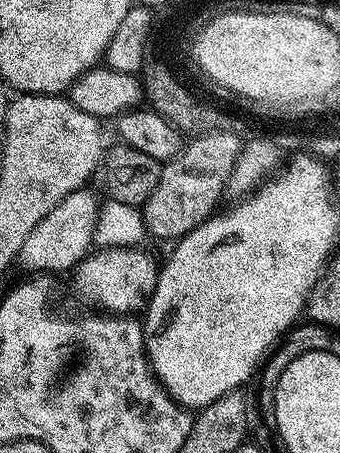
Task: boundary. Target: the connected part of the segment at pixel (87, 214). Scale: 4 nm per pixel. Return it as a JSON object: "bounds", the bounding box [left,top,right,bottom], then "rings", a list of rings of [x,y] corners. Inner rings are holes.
{"bounds":[20,187,100,275],"rings":[[[90,187],[72,191],[72,195],[60,199],[60,203],[56,203],[56,207],[52,207],[52,211],[48,211],[48,215],[44,215],[44,219],[40,219],[36,227],[32,227],[28,239],[24,239],[24,247],[20,254],[21,264],[24,263],[28,268],[34,269],[30,271],[39,271],[44,275],[75,270],[94,245],[99,208],[100,200],[98,201],[97,195]]]}

